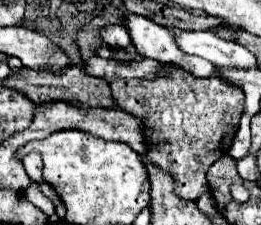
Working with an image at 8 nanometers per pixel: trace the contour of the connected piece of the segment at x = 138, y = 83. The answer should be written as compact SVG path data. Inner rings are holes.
M174 71L170 77L162 77L156 81L148 79L116 79L110 83L112 97L116 101L116 107L136 115L144 123L144 135L148 137L148 153L146 157L160 169L170 171L174 177L176 193L182 199L192 199L196 201L200 195L208 191L208 181L206 181L206 171L208 167L224 157L230 149L230 141L234 139L240 117L244 113L244 93L240 87L232 87L230 83L224 83L222 79L208 77L208 79L198 79L188 71Z

